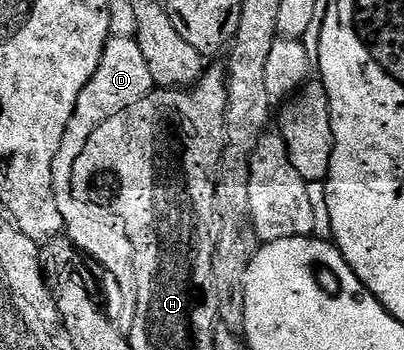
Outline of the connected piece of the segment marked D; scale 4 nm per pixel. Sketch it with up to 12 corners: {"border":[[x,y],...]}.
{"border":[[111,35],[60,138],[52,190],[65,239],[118,283],[132,330],[132,242],[72,201],[68,178],[88,138],[155,91],[137,39]]}

